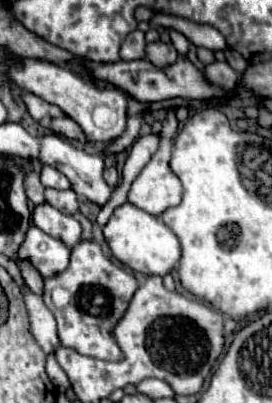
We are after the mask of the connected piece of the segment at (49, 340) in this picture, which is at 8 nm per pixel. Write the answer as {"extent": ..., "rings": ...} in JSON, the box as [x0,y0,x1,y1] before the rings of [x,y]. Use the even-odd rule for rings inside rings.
{"extent":[22,287,60,353],"rings":[[[28,287],[22,289],[22,295],[26,299],[26,307],[28,307],[28,315],[30,315],[30,331],[32,331],[34,339],[44,349],[44,353],[54,351],[60,345],[58,335],[56,335],[54,315],[46,309],[46,305],[42,303],[42,297],[30,293]]]}

